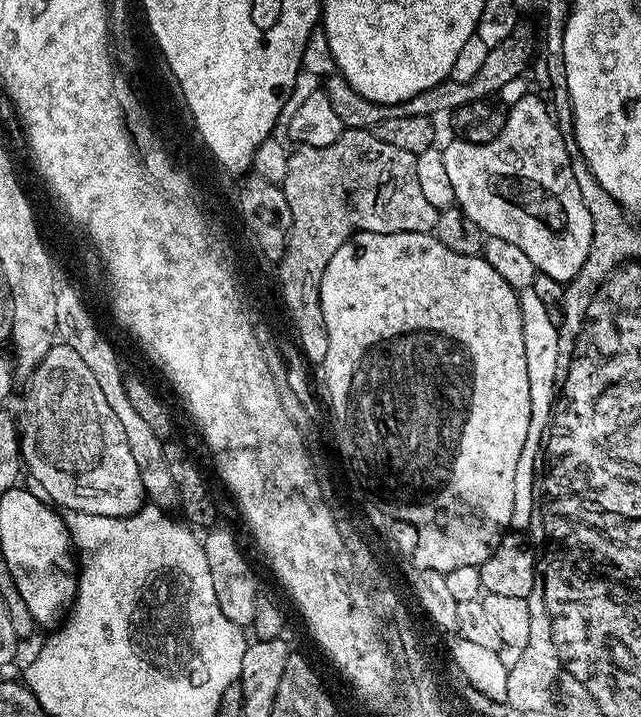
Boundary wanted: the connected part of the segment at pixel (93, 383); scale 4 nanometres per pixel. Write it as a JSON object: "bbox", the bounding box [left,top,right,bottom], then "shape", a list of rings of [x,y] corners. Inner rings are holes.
{"bbox":[20,343,146,516],"shape":[[[55,343],[49,353],[42,358],[30,379],[32,385],[32,405],[28,408],[28,425],[23,425],[20,438],[20,454],[23,467],[44,487],[47,499],[69,513],[85,512],[91,516],[134,516],[146,504],[146,493],[142,474],[138,472],[138,462],[130,452],[130,442],[122,430],[122,422],[110,410],[98,378],[82,362],[78,350]]]}

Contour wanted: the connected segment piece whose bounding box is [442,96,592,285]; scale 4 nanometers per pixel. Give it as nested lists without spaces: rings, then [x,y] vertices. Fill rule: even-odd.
[[[524,96],[512,109],[510,107],[507,109],[502,134],[498,134],[498,138],[494,138],[489,144],[471,144],[456,138],[453,139],[453,144],[443,145],[442,148],[444,161],[446,162],[446,174],[450,177],[450,186],[454,186],[456,204],[467,214],[470,222],[478,225],[483,230],[485,237],[493,236],[494,238],[503,238],[505,242],[514,242],[514,246],[518,246],[526,254],[526,258],[530,258],[530,262],[534,262],[539,275],[554,278],[563,285],[572,280],[574,274],[578,274],[578,270],[582,268],[582,262],[586,262],[586,254],[590,254],[590,242],[592,241],[590,210],[586,210],[586,202],[582,202],[578,182],[574,179],[574,170],[570,170],[570,158],[566,154],[564,137],[565,133],[560,132],[559,126],[552,121],[547,106],[536,96]]]

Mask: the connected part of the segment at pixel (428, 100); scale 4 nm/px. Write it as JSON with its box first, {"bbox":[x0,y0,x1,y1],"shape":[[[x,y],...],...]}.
{"bbox":[322,72,472,130],"shape":[[[339,72],[325,77],[322,86],[327,97],[330,98],[330,104],[334,111],[336,111],[338,118],[344,124],[345,129],[370,130],[382,122],[390,121],[393,118],[435,117],[442,112],[445,112],[445,114],[451,113],[458,106],[465,105],[466,102],[472,102],[472,88],[468,88],[466,81],[453,80],[451,78],[400,104],[378,104],[370,102],[369,99],[362,97],[357,91],[354,91],[350,84],[346,82],[344,76]]]}

